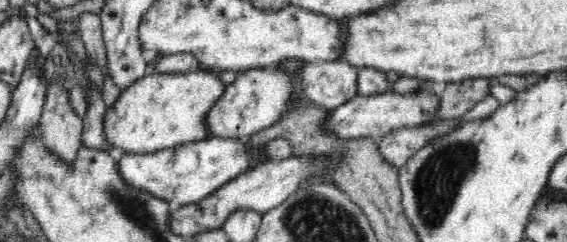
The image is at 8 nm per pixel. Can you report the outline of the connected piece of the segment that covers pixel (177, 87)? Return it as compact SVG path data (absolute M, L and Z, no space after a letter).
M198 69L181 75L159 75L147 72L144 77L137 79L120 92L117 101L105 108L103 106L103 135L111 147L122 149L127 155L134 153L150 154L162 149L170 149L175 145L185 144L206 139L207 128L204 127L204 118L207 110L214 105L219 95L225 89L218 73L210 70Z

